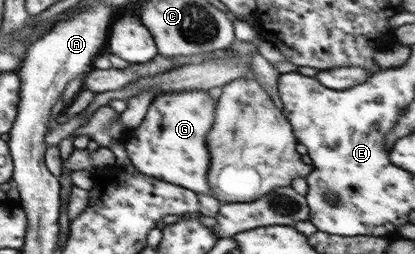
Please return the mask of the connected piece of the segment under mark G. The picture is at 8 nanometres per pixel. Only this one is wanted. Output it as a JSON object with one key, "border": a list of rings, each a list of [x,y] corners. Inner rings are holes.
{"border":[[[207,89],[155,96],[139,127],[125,133],[126,155],[139,173],[189,189],[195,194],[211,195],[209,188],[209,150],[205,137],[215,119],[215,103]]]}

